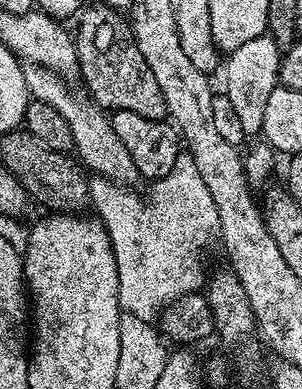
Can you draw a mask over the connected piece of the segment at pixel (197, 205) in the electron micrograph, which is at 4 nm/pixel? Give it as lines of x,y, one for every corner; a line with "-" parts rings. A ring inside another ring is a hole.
180,153
180,155
177,157
177,165
173,165
173,169
165,177
161,177
160,179
154,180
154,182
152,182
148,187
151,188
148,189
147,196
142,199
142,197
139,196
137,192
131,191
135,189
128,189
126,186
111,182
110,179
95,177
92,178
89,183
89,203
92,208
95,206
96,209
99,210
96,211
97,217
102,220
103,224
105,225
105,229
109,233
109,241
113,245
113,261
117,261
117,297
119,298
120,312
132,315
133,317
141,317
142,319
146,319
148,321
155,321
158,320
160,316
162,316
168,303
171,303
172,301
174,301
174,299
179,299
182,295
190,295
192,293
198,292
200,288
204,286
205,270
203,271
203,258
206,257
207,250
209,250
210,247
214,245
214,243
216,246
217,240
219,239
219,218
217,217
217,205
213,205
213,193
209,193
209,189
205,189
205,181
201,181
201,173
197,173
197,165
195,164
195,159
192,157
192,155

